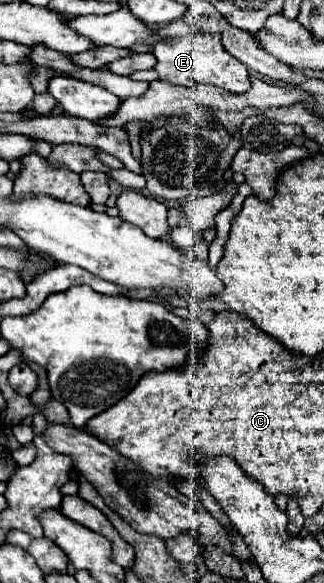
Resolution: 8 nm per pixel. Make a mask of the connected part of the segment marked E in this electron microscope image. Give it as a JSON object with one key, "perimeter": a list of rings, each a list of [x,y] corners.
{"perimeter":[[[194,33],[188,37],[176,37],[170,43],[158,43],[152,51],[158,59],[156,73],[158,79],[174,83],[174,85],[196,85],[196,83],[208,83],[214,87],[222,87],[230,93],[244,93],[250,89],[250,73],[248,67],[240,61],[236,61],[220,41],[218,33]]]}

